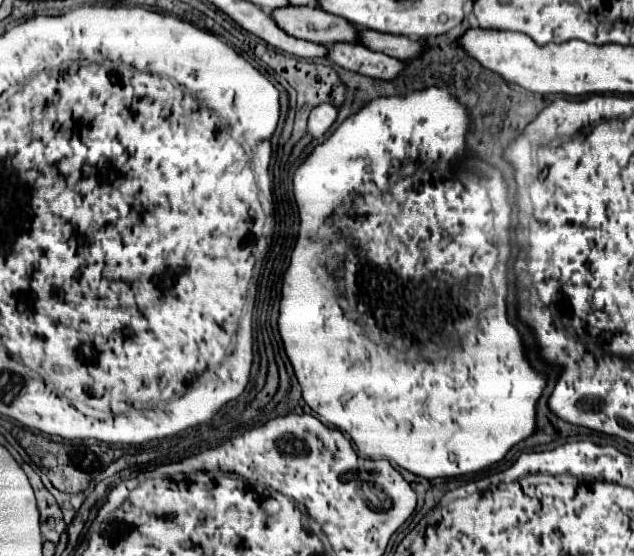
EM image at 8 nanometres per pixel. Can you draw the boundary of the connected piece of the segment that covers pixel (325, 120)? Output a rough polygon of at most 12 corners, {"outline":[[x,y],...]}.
{"outline":[[321,103],[309,115],[309,133],[323,139],[339,115],[339,109]]}

